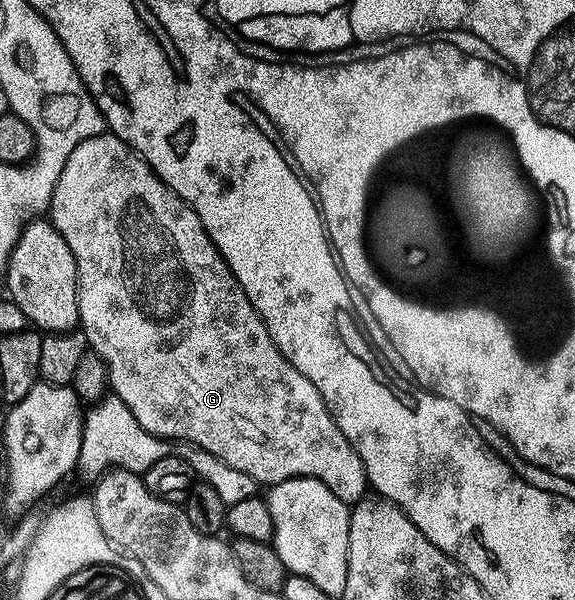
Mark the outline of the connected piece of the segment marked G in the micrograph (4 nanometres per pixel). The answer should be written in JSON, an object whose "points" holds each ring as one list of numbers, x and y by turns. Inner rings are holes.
{"points":[[104,130,98,136,85,138,67,156,65,166,57,178,57,186,53,190,49,219,65,238,69,250,73,250,73,258,79,275,79,328,87,335,90,351,95,352,107,365,109,388,114,395,129,406,133,418,141,422,141,426,149,434,160,436,163,440,190,444,209,454,213,454,221,462,233,466,233,470,241,470,241,474,249,474,256,485,270,486,291,480,294,476,308,476,319,480,341,502,354,506,368,495,367,471,353,446,341,434,337,422,331,417,331,411,321,398,317,386,301,374,281,354,281,350,273,342,265,322,257,314,257,310,249,302,245,290,237,282,237,278,229,270,225,258,217,250,217,246,209,238,205,226,201,226,201,218,177,193,161,182,157,173,141,159,134,150,121,138,112,136]]}

